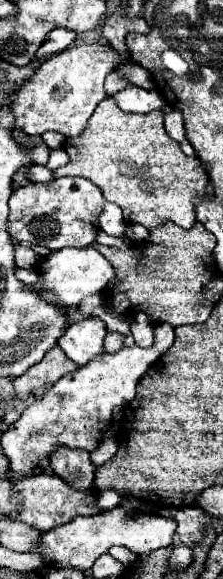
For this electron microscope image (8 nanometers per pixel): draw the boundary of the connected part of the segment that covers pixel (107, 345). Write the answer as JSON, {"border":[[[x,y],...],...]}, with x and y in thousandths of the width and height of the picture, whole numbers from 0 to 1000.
{"border":[[[484,575],[466,585],[466,603],[475,610],[520,610],[556,599],[556,579],[547,575]]]}

